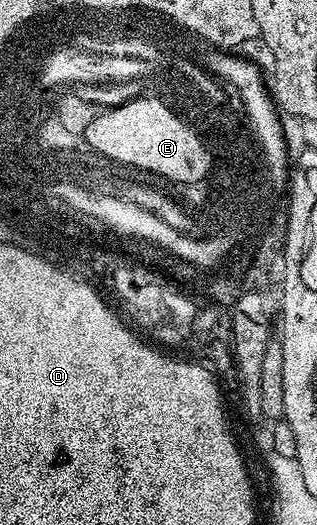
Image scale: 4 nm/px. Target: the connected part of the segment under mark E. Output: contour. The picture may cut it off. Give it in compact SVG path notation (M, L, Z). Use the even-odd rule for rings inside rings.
M135 99L109 107L88 124L83 137L95 152L116 161L117 165L141 168L144 174L160 172L175 180L196 180L196 176L204 173L204 148L196 144L196 136L180 120L172 120L169 112L164 112L161 104L139 104Z

